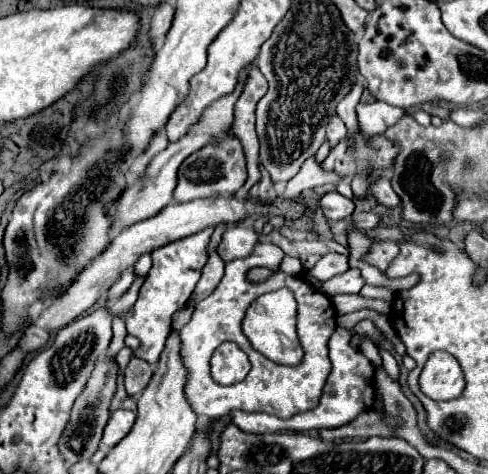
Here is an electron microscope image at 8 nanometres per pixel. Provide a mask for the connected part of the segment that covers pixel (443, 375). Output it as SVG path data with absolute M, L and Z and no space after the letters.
M433 352L423 366L419 386L431 400L457 398L465 388L465 378L455 356L449 352Z

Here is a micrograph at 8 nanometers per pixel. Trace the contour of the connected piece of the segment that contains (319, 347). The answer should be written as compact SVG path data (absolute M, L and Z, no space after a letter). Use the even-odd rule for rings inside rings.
M257 244L251 256L225 264L225 276L221 284L217 286L217 290L195 306L191 322L179 332L181 358L187 370L185 396L197 416L219 418L239 408L239 410L249 410L249 412L267 412L277 418L291 418L319 404L323 396L323 386L331 372L331 362L327 358L327 340L331 332L335 330L337 316L335 316L331 300L323 296L323 292L307 284L307 280L301 276L285 274L279 268L279 264L281 264L281 248L277 248L275 244ZM255 266L269 268L273 274L267 280L251 282L247 280L247 272L253 270ZM279 288L289 288L297 300L297 336L299 336L305 356L295 366L275 364L269 358L263 358L261 354L257 354L241 328L247 308L259 298L259 294L267 294ZM223 342L235 342L251 360L253 370L239 384L221 386L211 378L211 356L215 348L219 348Z

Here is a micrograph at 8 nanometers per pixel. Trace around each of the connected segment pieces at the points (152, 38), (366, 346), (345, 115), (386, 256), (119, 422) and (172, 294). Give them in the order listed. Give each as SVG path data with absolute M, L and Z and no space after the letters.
M165 2L161 6L157 6L153 18L151 18L151 28L149 28L149 42L153 46L153 50L157 50L171 26L171 20L173 20L173 14L175 14L175 8L173 8L173 2Z
M361 336L359 350L373 362L375 368L379 368L379 364L381 364L381 356L379 356L379 352L377 352L377 348L375 348L375 344L373 344L373 340L371 340L369 336Z
M355 82L353 84L353 88L351 88L351 92L339 102L339 106L337 106L337 114L343 118L343 122L345 122L345 126L349 128L349 138L353 138L353 134L355 134L355 130L357 130L357 120L355 120L355 104L359 102L359 98L361 98L361 92L363 92L363 86L359 84L359 82Z
M375 242L363 260L375 266L381 274L385 274L385 270L397 256L399 256L399 246L395 242Z
M125 408L115 410L107 422L105 432L103 432L103 442L109 448L113 448L119 440L123 440L129 434L129 430L135 424L135 418L137 418L137 414L133 410L125 410Z
M171 242L151 252L153 266L147 274L147 280L143 282L139 290L139 298L135 306L125 314L127 332L141 340L141 348L133 350L133 354L139 356L141 360L147 360L153 366L157 364L165 348L165 342L171 334L171 316L187 304L197 280L201 278L201 268L207 262L205 248L207 244L173 244Z

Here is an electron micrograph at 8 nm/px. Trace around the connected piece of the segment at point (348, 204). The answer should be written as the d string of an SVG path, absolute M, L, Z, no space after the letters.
M327 192L321 196L319 200L319 206L325 214L327 220L343 220L343 218L349 218L353 214L353 200L341 196L339 192Z

